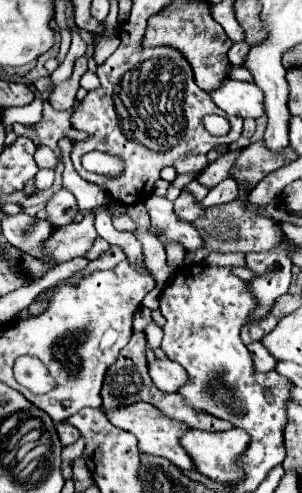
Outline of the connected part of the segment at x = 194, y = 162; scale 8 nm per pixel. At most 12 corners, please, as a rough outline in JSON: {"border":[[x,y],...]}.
{"border":[[204,154],[176,160],[178,174],[202,172],[208,164]]}

